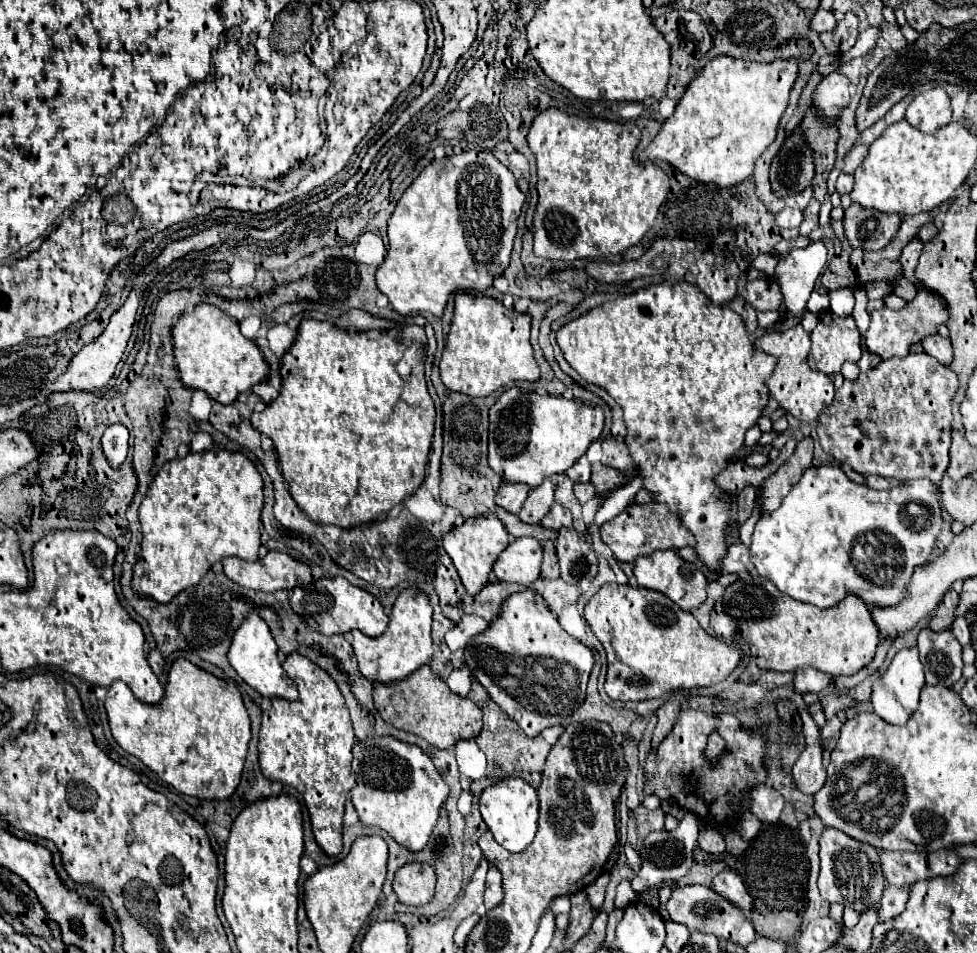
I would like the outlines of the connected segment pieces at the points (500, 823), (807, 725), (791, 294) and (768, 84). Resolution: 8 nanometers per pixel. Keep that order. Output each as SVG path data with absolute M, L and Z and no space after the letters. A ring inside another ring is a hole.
M520 777L502 779L496 785L482 791L480 813L482 813L484 823L492 831L494 839L502 847L506 847L508 851L520 853L532 843L532 839L536 835L536 829L538 829L538 795L536 795L536 789Z
M802 711L802 723L804 723L804 749L800 757L794 763L792 775L796 781L796 787L808 795L814 795L826 781L826 769L822 765L822 745L820 745L820 727L814 723L810 713Z
M810 243L806 249L792 249L780 257L774 279L782 289L786 311L794 317L802 315L806 301L826 265L824 243Z
M720 55L708 61L688 85L674 115L666 119L656 139L640 153L640 161L662 159L680 173L718 187L742 183L752 175L756 159L774 143L796 77L796 57L756 63Z

